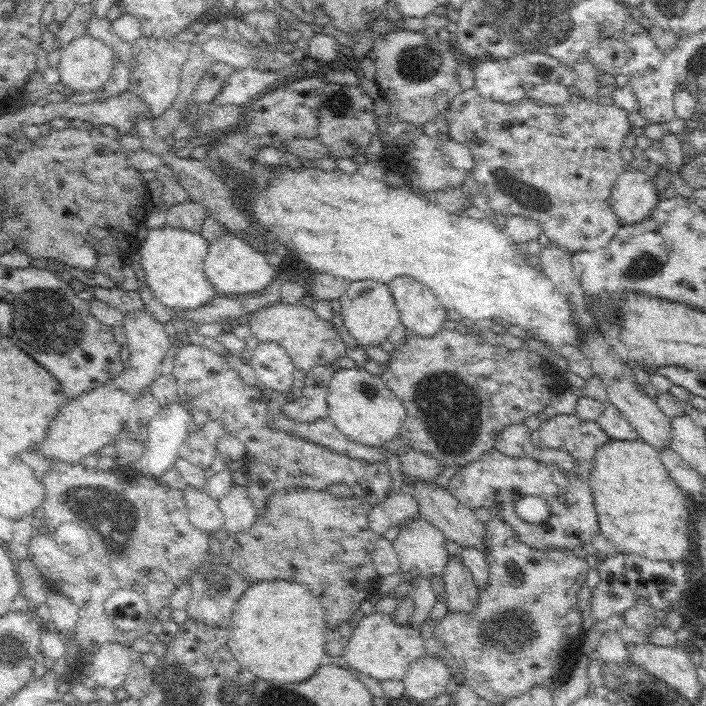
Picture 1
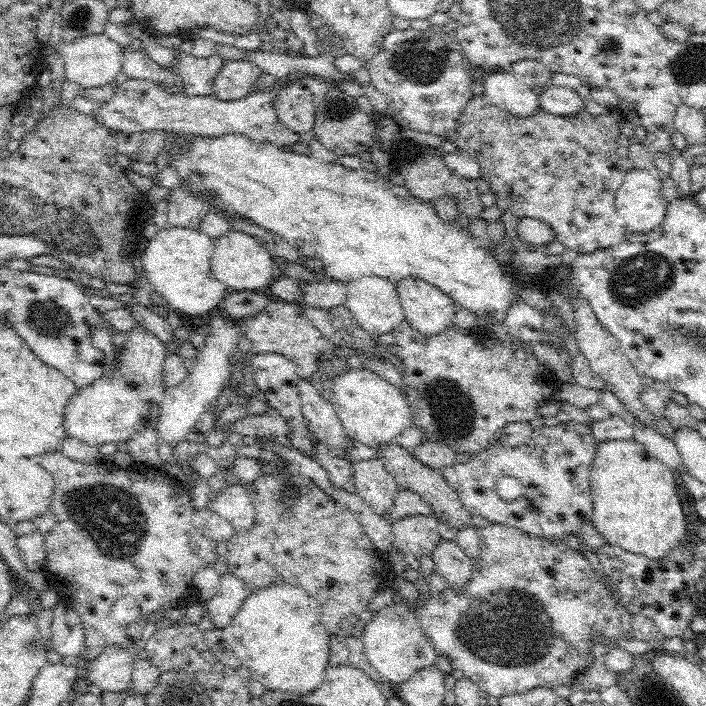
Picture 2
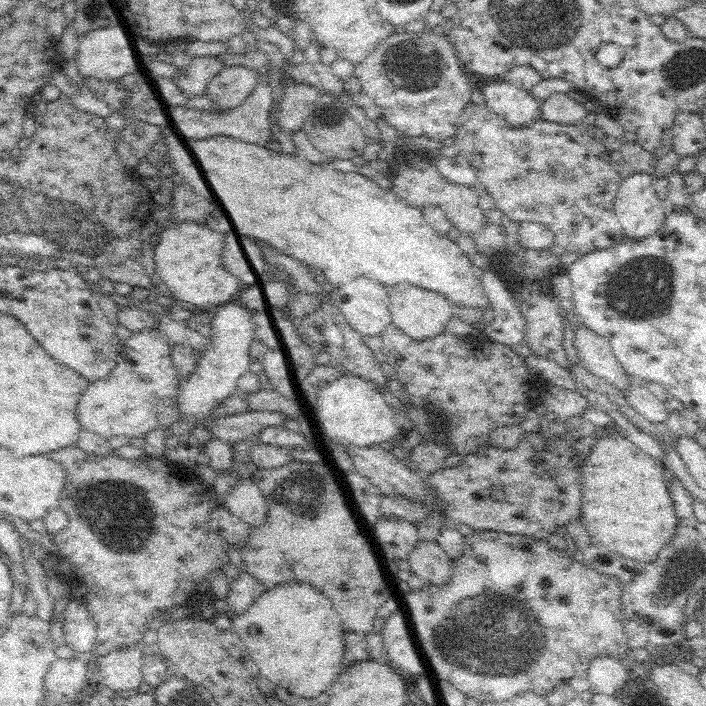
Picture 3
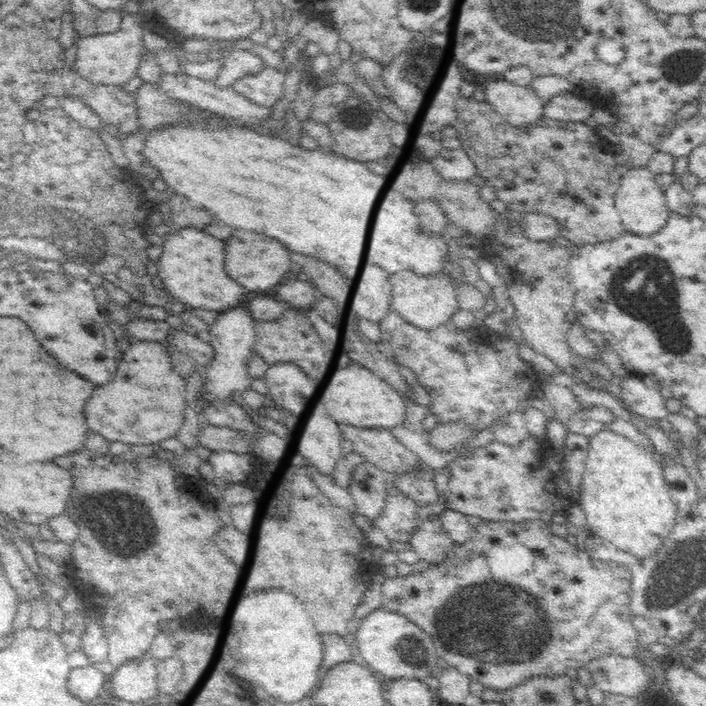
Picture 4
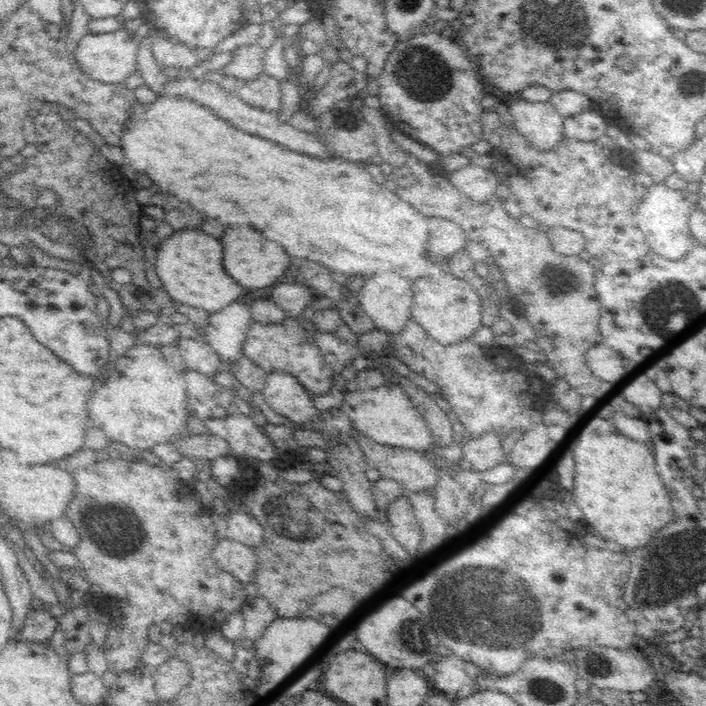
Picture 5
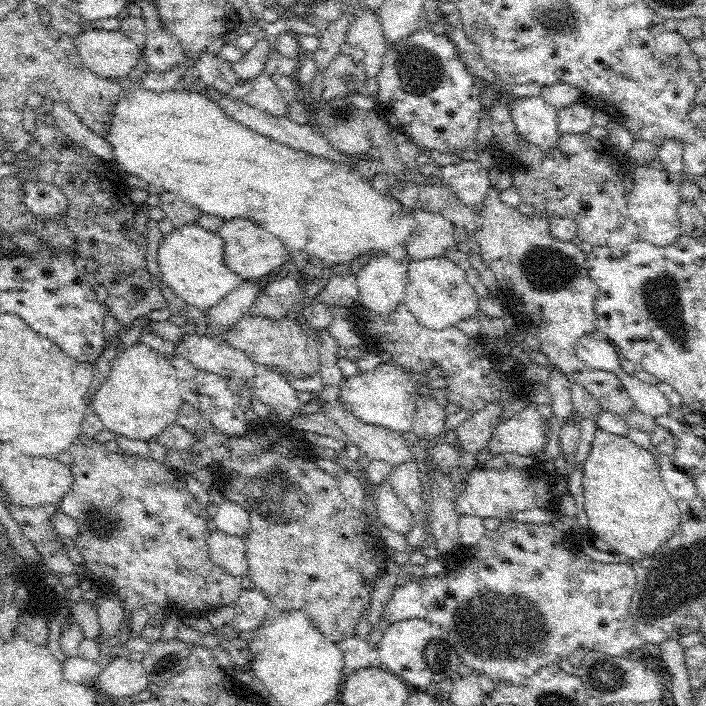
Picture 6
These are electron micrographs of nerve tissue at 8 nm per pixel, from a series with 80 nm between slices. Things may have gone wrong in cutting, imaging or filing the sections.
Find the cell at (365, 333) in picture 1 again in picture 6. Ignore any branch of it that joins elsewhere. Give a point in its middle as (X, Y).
(382, 284)

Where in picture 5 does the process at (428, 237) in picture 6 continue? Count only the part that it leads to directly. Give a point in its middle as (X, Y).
(447, 238)

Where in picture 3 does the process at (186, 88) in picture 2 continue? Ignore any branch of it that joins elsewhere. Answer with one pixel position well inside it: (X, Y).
(193, 81)

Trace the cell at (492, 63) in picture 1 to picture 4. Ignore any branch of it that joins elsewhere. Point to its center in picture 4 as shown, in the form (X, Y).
(521, 106)

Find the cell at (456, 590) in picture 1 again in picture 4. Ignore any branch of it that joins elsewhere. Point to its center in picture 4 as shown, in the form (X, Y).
(431, 543)

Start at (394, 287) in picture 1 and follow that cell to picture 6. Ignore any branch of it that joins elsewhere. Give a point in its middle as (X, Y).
(439, 295)

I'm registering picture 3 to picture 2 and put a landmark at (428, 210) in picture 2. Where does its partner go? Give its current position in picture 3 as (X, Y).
(419, 214)

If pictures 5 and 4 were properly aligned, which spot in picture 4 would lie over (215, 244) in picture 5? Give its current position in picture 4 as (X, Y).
(221, 243)

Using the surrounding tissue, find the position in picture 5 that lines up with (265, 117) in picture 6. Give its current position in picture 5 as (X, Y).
(269, 122)

